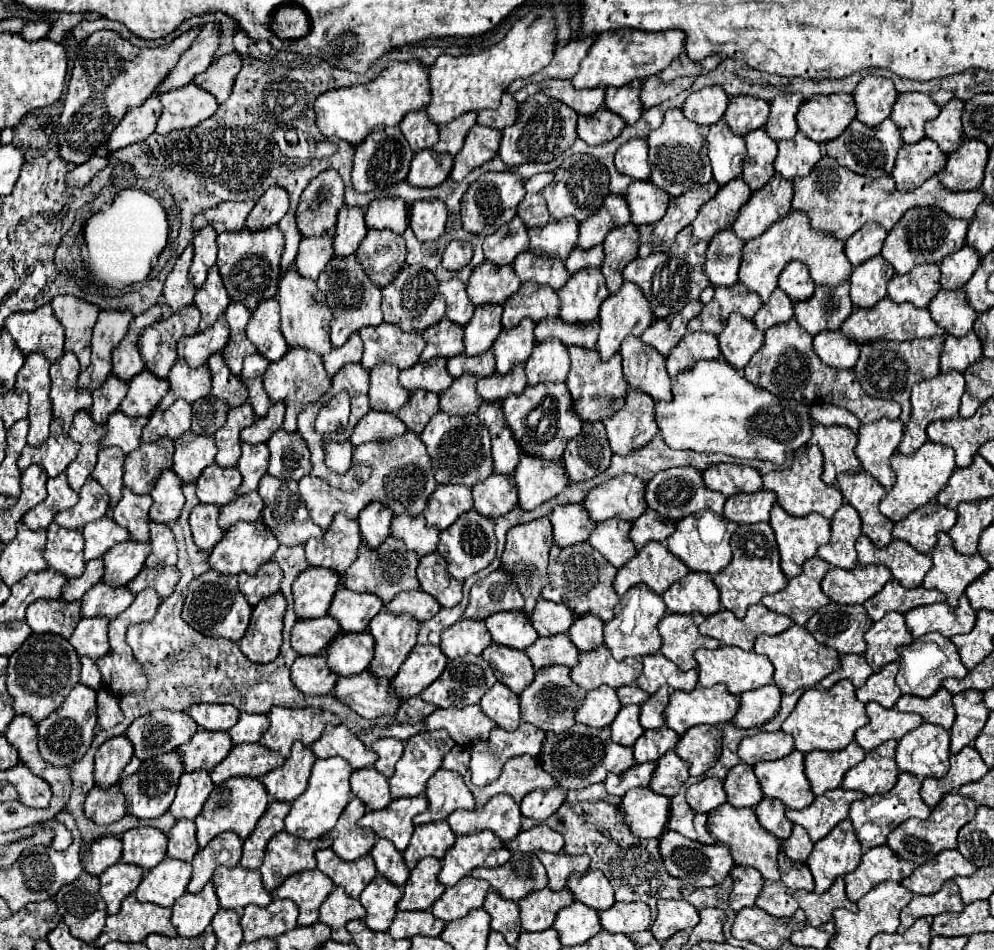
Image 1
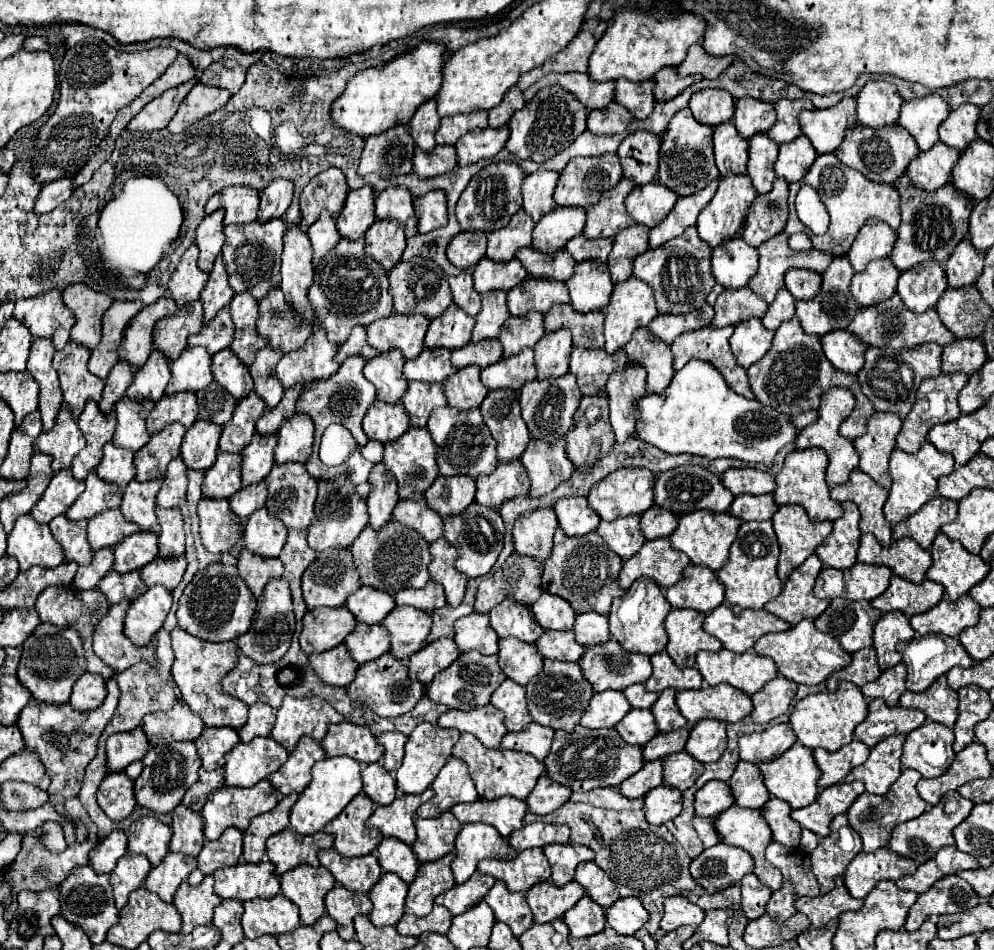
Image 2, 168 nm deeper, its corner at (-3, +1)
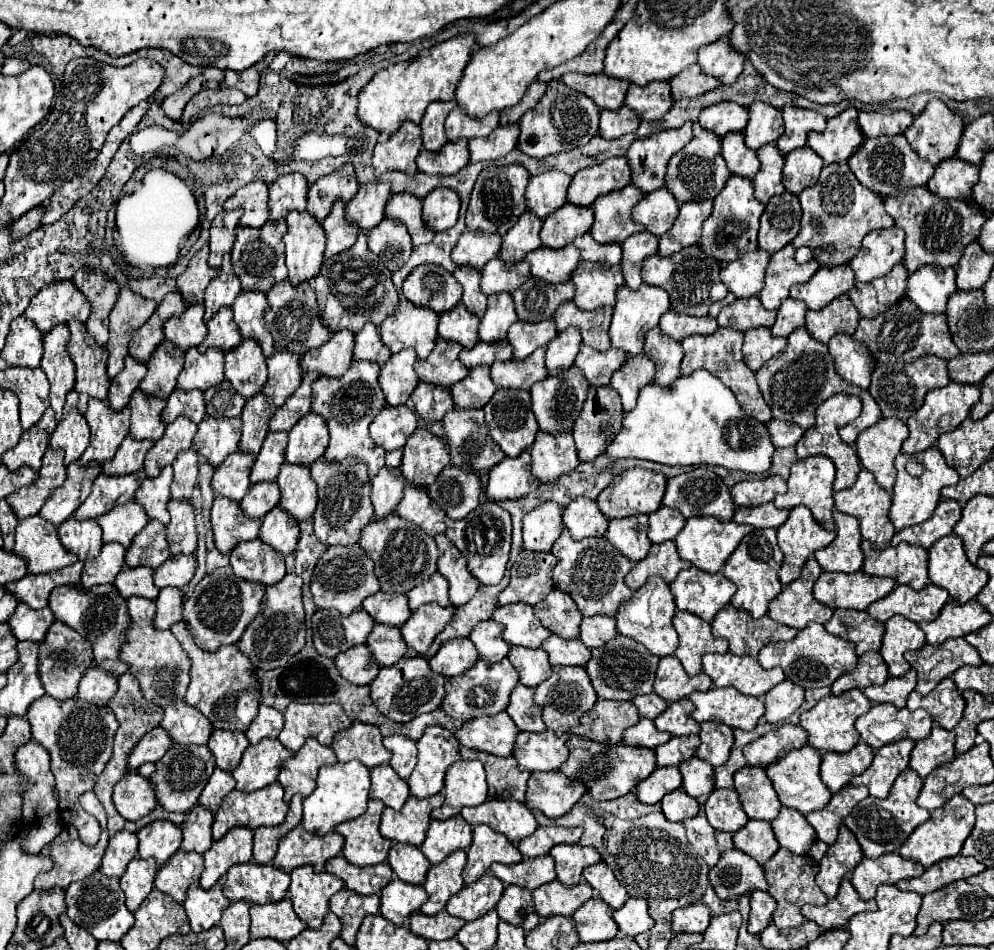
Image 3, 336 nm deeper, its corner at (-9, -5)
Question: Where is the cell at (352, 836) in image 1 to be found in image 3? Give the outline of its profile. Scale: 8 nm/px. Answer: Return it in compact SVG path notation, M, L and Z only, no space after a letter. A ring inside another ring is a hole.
M378 800L368 802L364 816L338 824L334 830L346 838L344 856L356 866L374 866L386 860L390 850L390 840L378 830L384 804Z

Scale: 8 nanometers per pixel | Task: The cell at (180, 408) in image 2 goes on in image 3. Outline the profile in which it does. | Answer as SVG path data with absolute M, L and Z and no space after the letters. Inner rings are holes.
M176 388L170 396L168 402L162 410L162 422L170 424L174 422L178 416L188 416L192 422L200 422L206 414L206 406L204 406L204 394L200 390L190 390L190 392L182 392L180 388Z

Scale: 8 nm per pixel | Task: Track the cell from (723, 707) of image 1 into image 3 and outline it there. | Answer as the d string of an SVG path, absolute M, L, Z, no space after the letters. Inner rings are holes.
M710 688L708 692L692 692L690 694L692 704L696 706L692 712L692 718L696 722L706 722L706 720L714 720L714 722L722 722L728 724L732 728L740 728L740 730L752 730L758 720L764 714L764 702L760 698L754 696L744 696L734 688Z

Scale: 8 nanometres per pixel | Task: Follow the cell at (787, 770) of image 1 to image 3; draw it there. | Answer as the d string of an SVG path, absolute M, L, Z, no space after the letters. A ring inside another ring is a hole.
M804 746L800 750L792 750L784 754L780 762L774 762L772 766L766 768L766 774L772 780L774 790L778 792L778 798L784 806L796 808L800 814L808 814L812 810L820 810L822 806L826 806L826 802L832 798L832 792L820 780L820 762L822 762L820 750L812 746Z

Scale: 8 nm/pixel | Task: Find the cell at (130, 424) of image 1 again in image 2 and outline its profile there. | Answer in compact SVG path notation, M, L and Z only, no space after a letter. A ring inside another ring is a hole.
M124 396L114 408L118 426L116 426L112 442L132 452L140 450L150 440L150 434L146 432L146 418L152 408L154 408L154 402L150 400L134 402Z

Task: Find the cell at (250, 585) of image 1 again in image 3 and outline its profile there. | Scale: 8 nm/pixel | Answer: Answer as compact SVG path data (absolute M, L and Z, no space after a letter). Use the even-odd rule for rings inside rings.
M260 538L240 542L240 546L230 552L230 566L236 576L264 586L280 582L286 574L284 556L276 554L276 550L260 542Z

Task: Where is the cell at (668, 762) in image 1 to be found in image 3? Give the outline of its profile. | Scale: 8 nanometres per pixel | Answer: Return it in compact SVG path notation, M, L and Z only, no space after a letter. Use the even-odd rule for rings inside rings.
M692 756L690 760L680 764L680 772L684 776L682 788L686 794L698 798L704 794L710 794L714 790L714 768L708 762L702 762L700 758Z

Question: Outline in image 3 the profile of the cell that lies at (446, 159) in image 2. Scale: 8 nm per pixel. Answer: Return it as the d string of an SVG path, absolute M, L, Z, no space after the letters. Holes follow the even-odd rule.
M460 138L456 142L446 142L438 152L422 150L416 158L418 170L426 174L456 174L470 160L468 140Z

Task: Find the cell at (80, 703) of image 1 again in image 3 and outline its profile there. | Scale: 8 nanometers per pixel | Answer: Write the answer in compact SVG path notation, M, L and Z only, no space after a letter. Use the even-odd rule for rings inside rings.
M92 664L88 670L84 670L80 686L78 686L78 698L80 700L92 700L98 706L104 706L118 690L118 678L114 674L108 674L108 670L100 670L100 666Z

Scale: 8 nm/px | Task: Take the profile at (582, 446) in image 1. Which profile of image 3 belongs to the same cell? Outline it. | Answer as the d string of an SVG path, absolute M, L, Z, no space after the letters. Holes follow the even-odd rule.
M598 386L588 390L588 398L572 426L578 458L582 462L594 460L606 450L612 430L620 426L622 402L612 386Z

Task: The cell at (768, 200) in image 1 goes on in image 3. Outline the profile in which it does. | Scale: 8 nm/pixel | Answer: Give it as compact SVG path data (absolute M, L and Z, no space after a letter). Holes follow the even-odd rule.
M784 192L772 198L766 204L766 210L760 218L760 232L758 232L760 248L770 254L782 250L798 236L800 218L802 218L802 208L798 196Z

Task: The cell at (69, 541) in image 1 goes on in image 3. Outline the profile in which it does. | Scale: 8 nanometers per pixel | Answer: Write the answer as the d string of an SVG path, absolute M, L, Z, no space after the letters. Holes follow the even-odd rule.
M68 518L64 524L60 524L58 538L64 544L64 548L78 554L80 560L94 558L96 554L100 554L102 530L94 518L90 520Z

